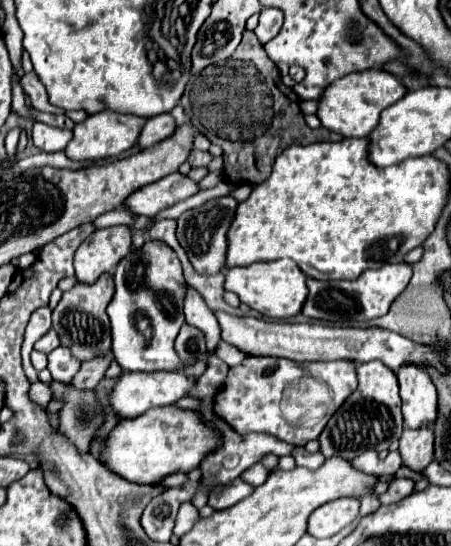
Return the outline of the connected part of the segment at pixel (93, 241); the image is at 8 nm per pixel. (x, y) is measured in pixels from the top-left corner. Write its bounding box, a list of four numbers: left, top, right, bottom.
[74,225,130,285]

